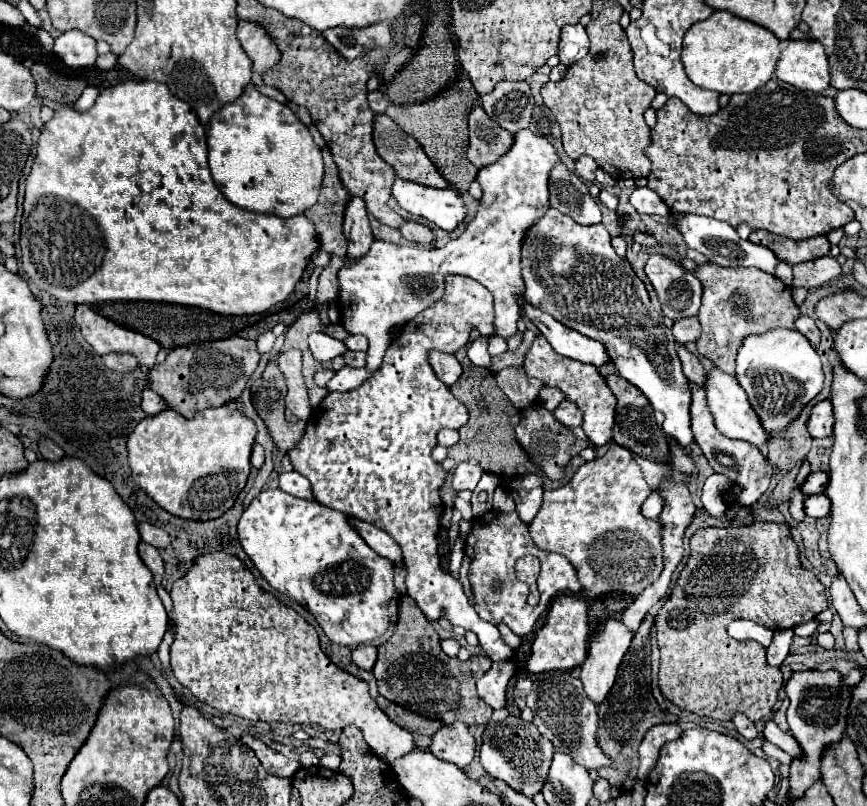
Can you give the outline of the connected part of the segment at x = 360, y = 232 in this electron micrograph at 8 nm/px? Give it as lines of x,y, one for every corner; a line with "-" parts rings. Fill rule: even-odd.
353,196
347,210
345,210
345,222
343,222
343,232
345,238
349,240
349,260
359,260
365,256
365,252
373,244
373,234
369,228
367,220
367,210
365,210
365,200

